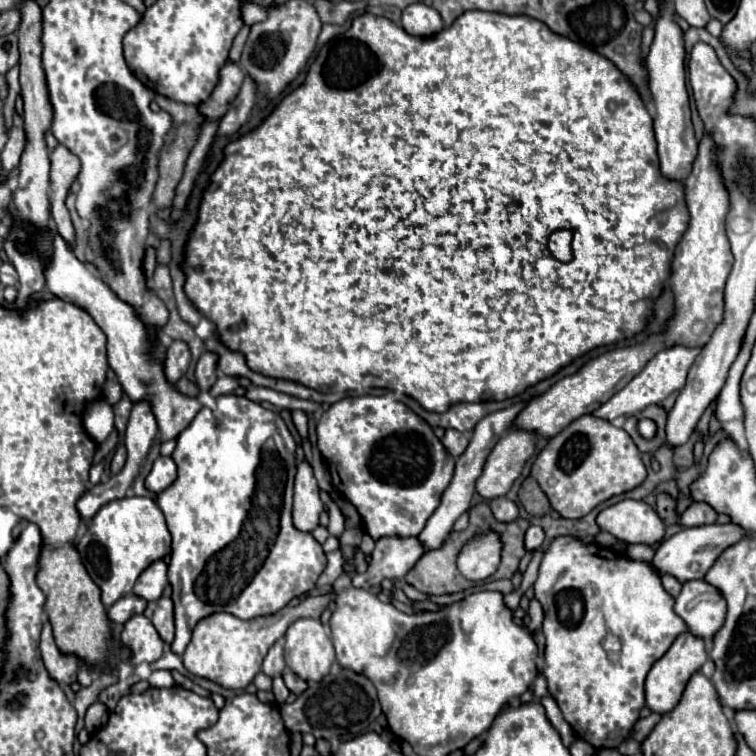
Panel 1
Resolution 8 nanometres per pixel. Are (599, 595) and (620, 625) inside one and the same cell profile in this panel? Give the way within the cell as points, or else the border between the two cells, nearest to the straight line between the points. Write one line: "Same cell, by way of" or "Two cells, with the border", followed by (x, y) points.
Same cell, by way of (608, 601)

